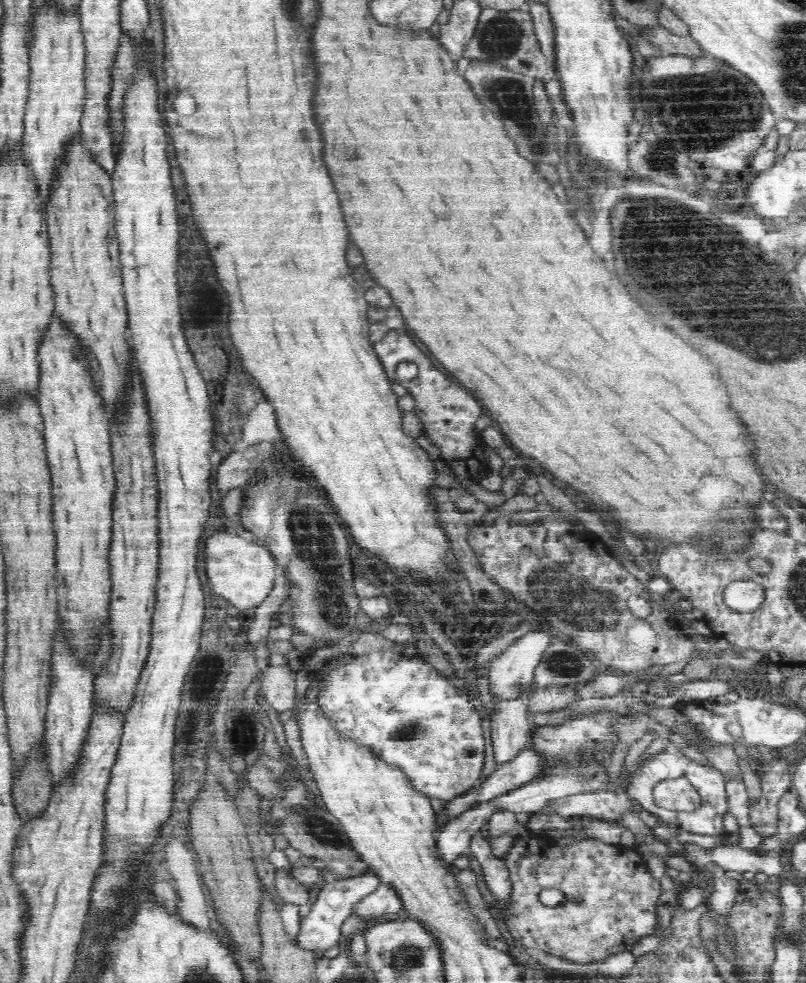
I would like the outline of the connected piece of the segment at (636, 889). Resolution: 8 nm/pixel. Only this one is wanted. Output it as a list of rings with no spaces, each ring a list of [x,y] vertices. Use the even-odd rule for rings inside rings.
[[[529,831],[527,834],[520,835],[513,841],[513,845],[506,856],[504,856],[506,862],[509,876],[512,884],[512,907],[509,907],[508,918],[505,918],[506,924],[509,927],[509,931],[512,937],[516,940],[516,945],[522,948],[530,947],[536,948],[538,950],[544,950],[553,954],[554,956],[559,956],[560,958],[565,958],[571,962],[576,962],[578,964],[584,964],[584,966],[590,966],[590,964],[600,964],[616,954],[622,954],[622,952],[630,952],[638,942],[648,938],[648,936],[653,936],[660,930],[660,918],[658,918],[658,899],[661,898],[662,893],[664,893],[664,888],[660,884],[660,880],[648,870],[647,862],[642,853],[638,851],[635,845],[621,845],[621,844],[608,844],[608,842],[602,842],[598,838],[587,837],[585,839],[578,840],[566,848],[561,848],[559,846],[548,846],[546,842],[538,840],[537,833]],[[542,890],[558,890],[562,894],[562,902],[556,904],[556,906],[548,906],[548,904],[542,904],[540,902],[540,892]]]

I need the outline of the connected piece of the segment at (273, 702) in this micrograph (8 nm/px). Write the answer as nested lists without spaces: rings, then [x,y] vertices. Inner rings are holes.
[[[272,667],[261,679],[260,698],[263,703],[268,703],[278,716],[297,706],[298,696],[294,690],[294,675],[288,667]]]

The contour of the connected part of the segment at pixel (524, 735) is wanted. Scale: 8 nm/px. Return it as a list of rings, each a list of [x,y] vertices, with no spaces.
[[[528,690],[528,692],[526,692],[526,694],[524,694],[524,696],[522,696],[522,698],[518,698],[518,700],[510,700],[510,702],[496,702],[496,710],[494,710],[494,712],[493,712],[493,711],[491,711],[491,739],[492,739],[492,744],[493,744],[493,753],[494,753],[494,756],[495,756],[495,761],[496,761],[496,764],[497,764],[497,766],[502,766],[502,764],[508,764],[508,762],[512,762],[512,760],[514,760],[514,758],[516,758],[516,756],[517,756],[517,754],[518,754],[518,753],[519,753],[519,752],[522,752],[522,750],[524,750],[524,749],[526,749],[526,748],[527,748],[527,747],[530,747],[530,746],[532,746],[532,745],[533,745],[533,737],[532,737],[532,732],[531,732],[531,731],[530,731],[530,730],[534,730],[534,724],[532,724],[532,722],[530,722],[530,720],[528,720],[528,713],[527,713],[527,710],[525,710],[525,702],[526,702],[526,699],[525,699],[525,696],[526,696],[526,695],[527,695],[527,694],[528,694],[528,693],[529,693],[529,692],[530,692],[530,690]]]

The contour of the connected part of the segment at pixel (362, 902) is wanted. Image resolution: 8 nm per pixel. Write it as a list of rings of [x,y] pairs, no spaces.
[[[378,885],[368,896],[360,898],[358,902],[352,906],[351,916],[359,920],[359,924],[364,920],[370,920],[372,923],[376,918],[388,916],[388,914],[396,914],[402,912],[402,905],[398,902],[396,893],[392,893],[388,886]]]

